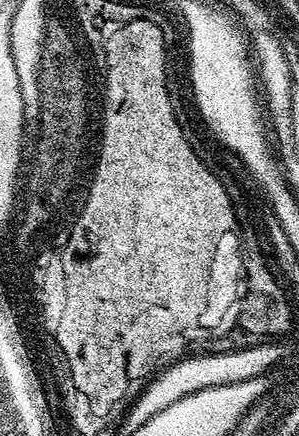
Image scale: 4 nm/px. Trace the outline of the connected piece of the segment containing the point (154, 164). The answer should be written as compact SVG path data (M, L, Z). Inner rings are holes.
M146 21L117 24L110 35L108 66L110 67L108 145L104 145L104 165L100 165L100 177L96 177L96 189L92 189L92 201L88 201L88 209L83 209L82 213L76 217L77 232L74 235L72 257L66 263L68 309L62 310L60 341L64 341L64 349L68 349L68 357L72 357L72 369L76 369L76 385L80 385L80 389L84 389L88 397L92 397L92 405L96 405L96 413L118 413L123 417L125 409L130 404L129 399L134 399L140 394L146 382L153 376L154 370L165 360L163 357L167 353L172 353L175 349L190 344L191 341L208 341L211 337L227 338L230 332L237 328L240 320L240 304L244 301L246 286L240 226L236 222L235 207L232 205L233 194L192 150L171 109L171 99L164 74L166 55L162 31L154 23Z

